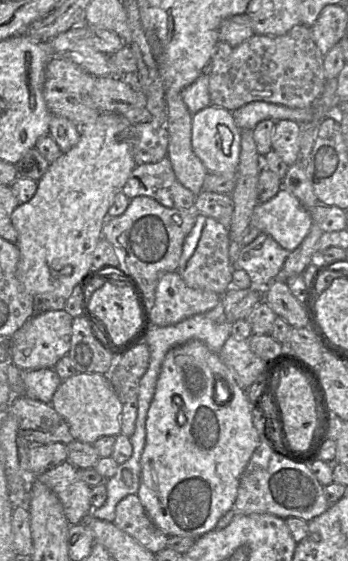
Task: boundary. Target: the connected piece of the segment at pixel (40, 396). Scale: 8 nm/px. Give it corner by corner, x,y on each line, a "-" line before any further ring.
54,368
23,371
24,395
51,404
53,395
62,383

